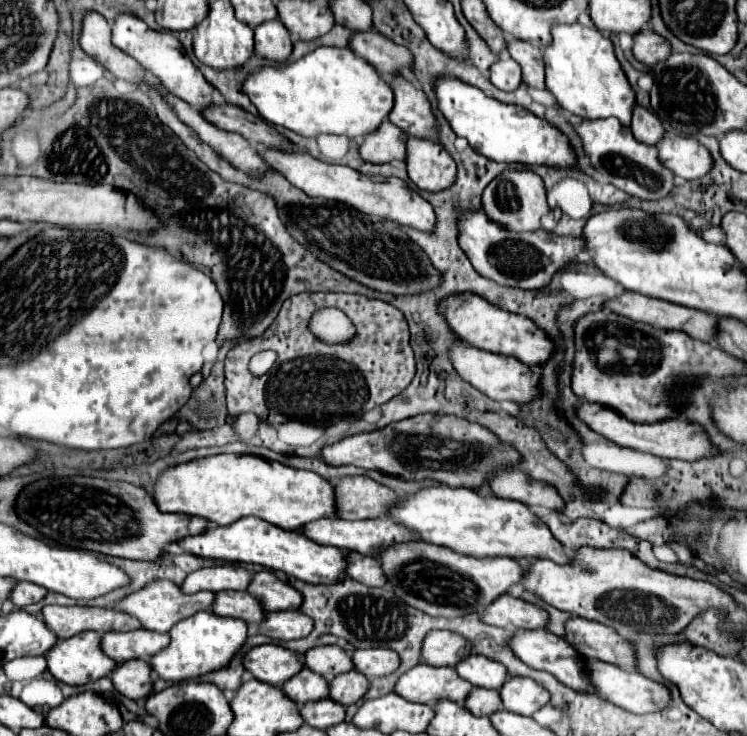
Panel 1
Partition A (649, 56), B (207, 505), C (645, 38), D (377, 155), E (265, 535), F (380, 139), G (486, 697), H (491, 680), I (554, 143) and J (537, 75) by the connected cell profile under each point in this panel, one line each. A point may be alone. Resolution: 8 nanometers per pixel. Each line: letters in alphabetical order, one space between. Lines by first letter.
A C
B
D F
E
G
H
I
J

